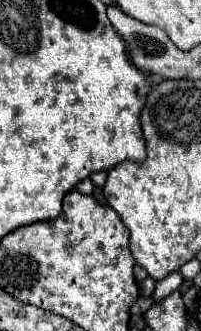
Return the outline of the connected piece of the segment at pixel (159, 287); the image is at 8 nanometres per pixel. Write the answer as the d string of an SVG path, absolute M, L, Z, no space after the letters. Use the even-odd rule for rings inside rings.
M173 272L173 274L169 274L167 278L163 278L163 280L159 280L157 284L155 284L155 298L165 298L167 294L171 294L171 292L175 292L179 286L181 286L181 282L183 282L183 276L181 276L181 272Z

